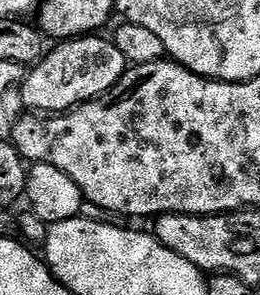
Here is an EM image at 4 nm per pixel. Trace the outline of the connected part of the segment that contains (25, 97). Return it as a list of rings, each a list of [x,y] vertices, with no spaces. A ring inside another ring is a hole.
[[[98,33],[79,35],[76,39],[64,39],[57,45],[51,46],[46,54],[29,68],[28,74],[20,84],[22,103],[26,106],[25,110],[30,113],[72,111],[81,103],[87,103],[104,93],[108,93],[108,89],[112,89],[112,85],[116,85],[116,81],[120,81],[120,77],[126,72],[128,64],[124,53],[120,53],[120,49],[116,49],[113,38],[101,39],[102,37]]]

